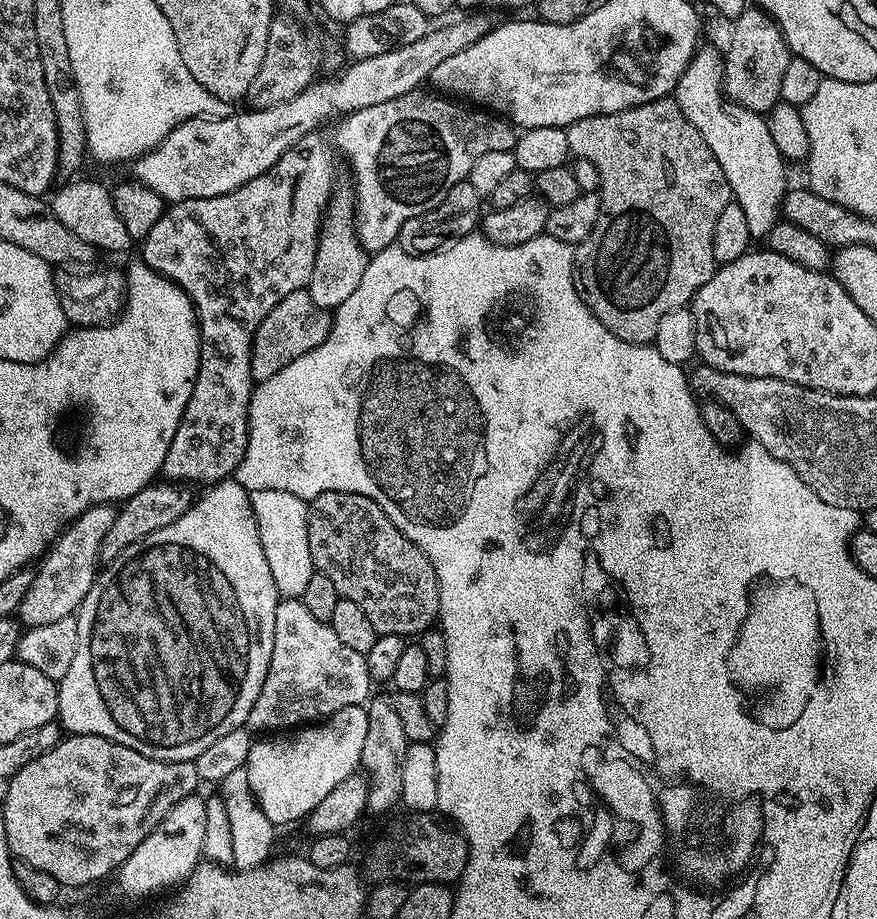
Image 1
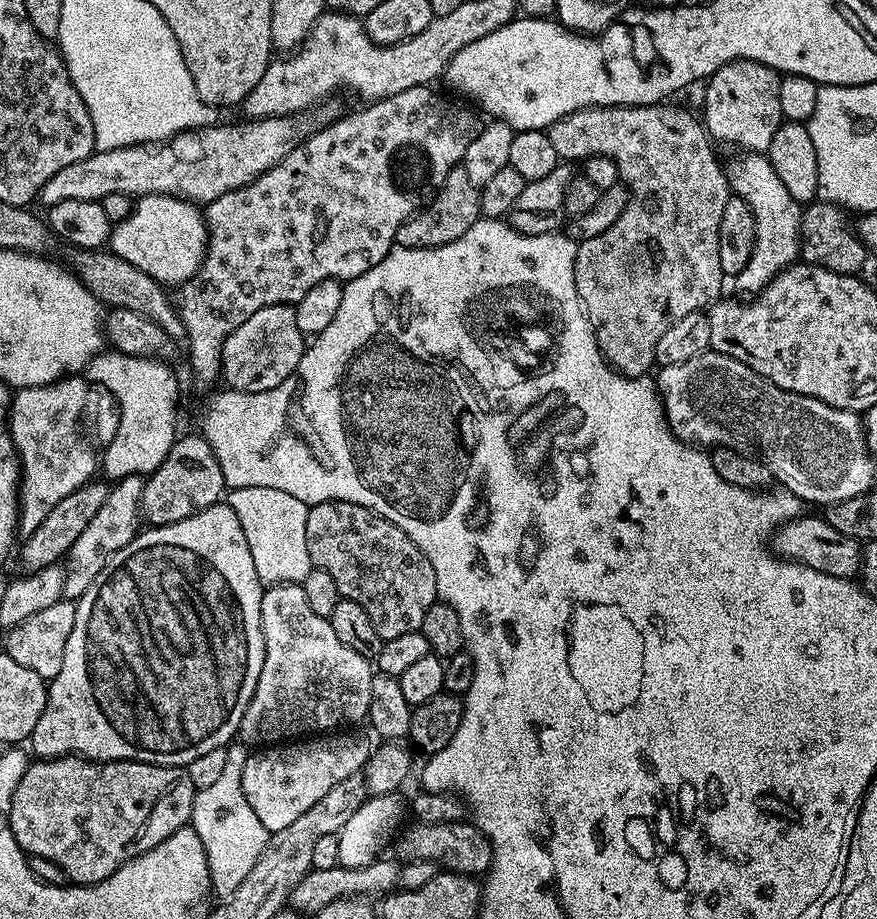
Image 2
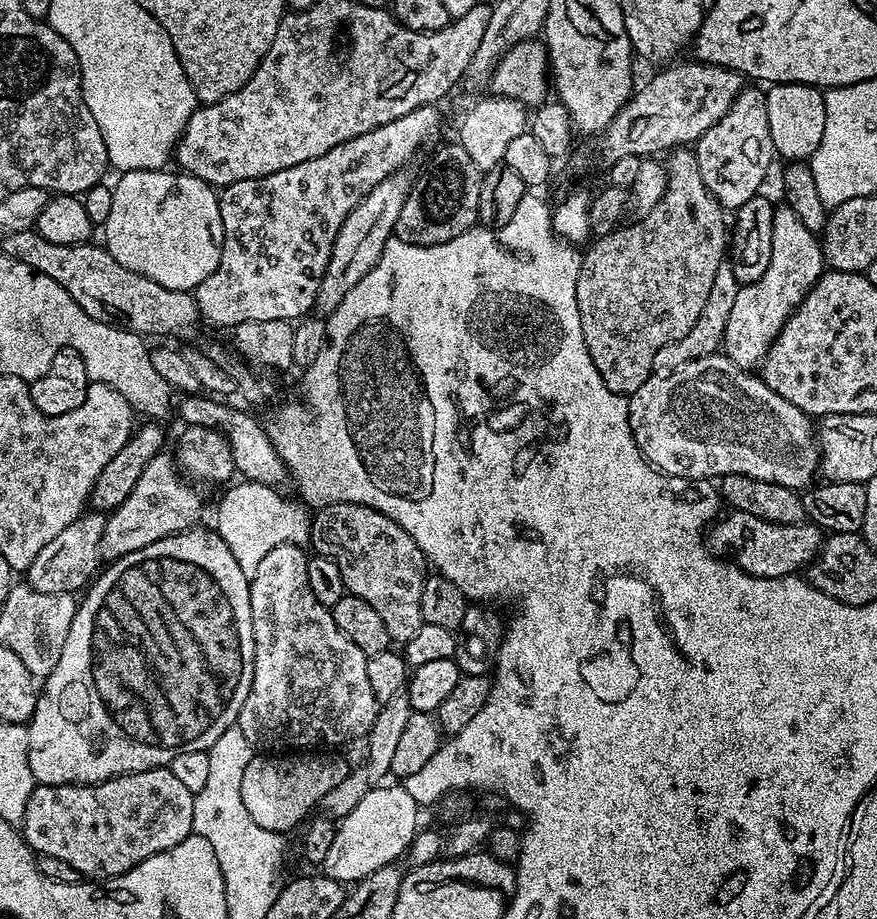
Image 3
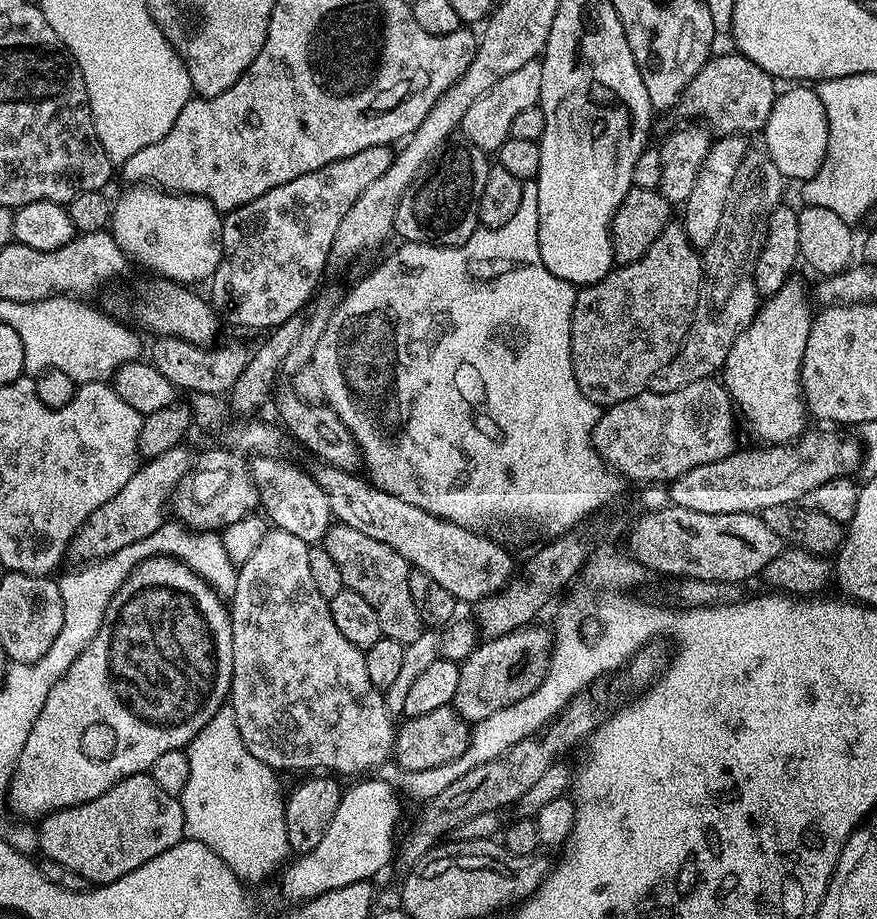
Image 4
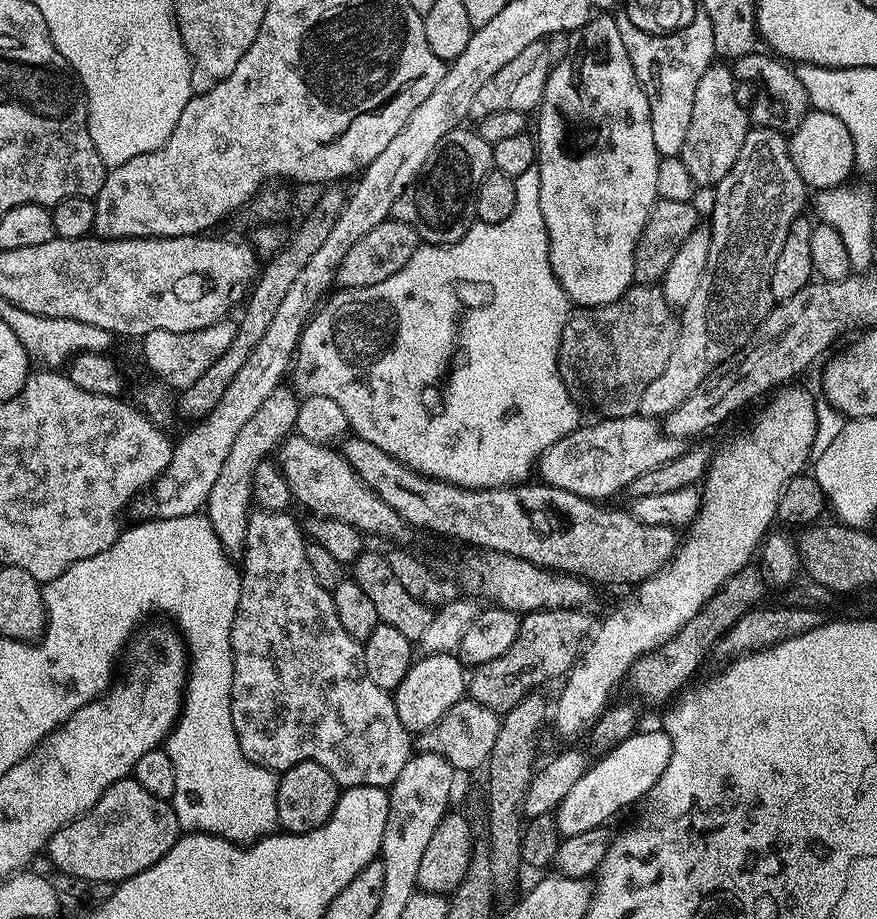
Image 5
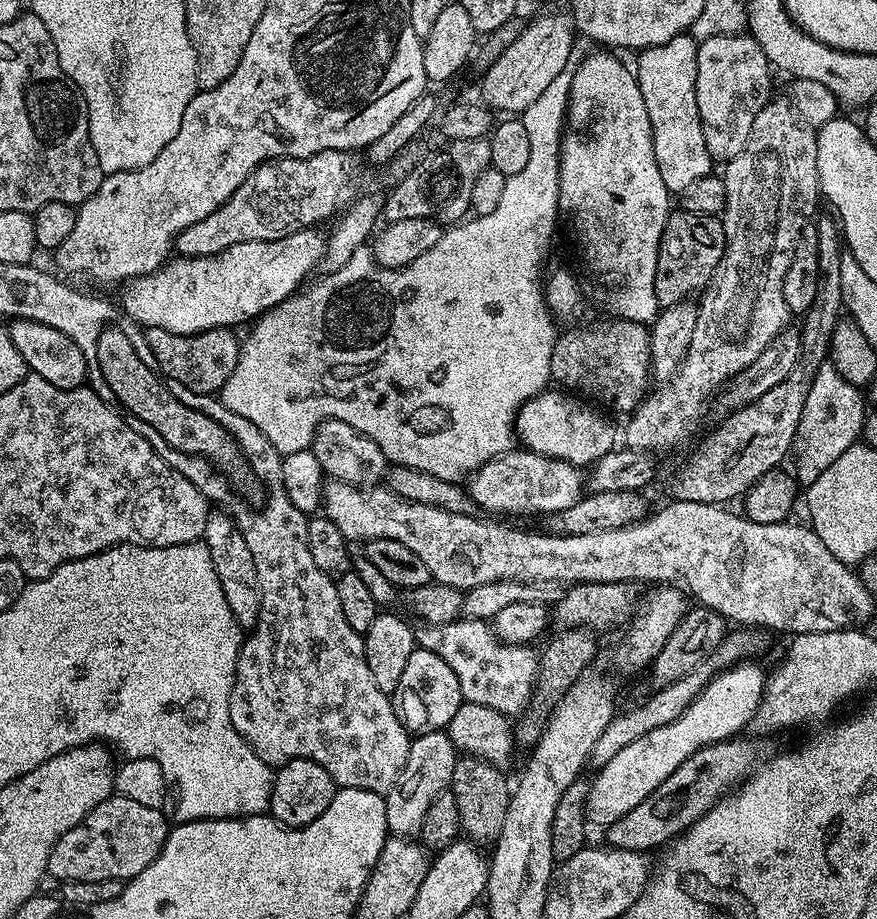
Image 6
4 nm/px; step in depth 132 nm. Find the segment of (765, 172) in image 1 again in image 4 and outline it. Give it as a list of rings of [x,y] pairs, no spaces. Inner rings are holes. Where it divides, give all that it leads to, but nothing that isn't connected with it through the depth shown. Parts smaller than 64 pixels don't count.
[[[796,278],[788,279],[782,286],[782,290],[778,290],[773,296],[767,297],[761,303],[760,307],[756,310],[756,316],[750,321],[748,325],[744,327],[744,332],[738,334],[738,338],[734,342],[734,346],[730,346],[730,354],[726,354],[726,362],[722,369],[722,383],[728,390],[729,396],[732,397],[732,403],[740,412],[744,415],[744,420],[748,423],[748,428],[757,436],[758,439],[762,440],[765,445],[771,446],[774,444],[787,444],[789,442],[795,442],[804,435],[806,431],[806,425],[804,423],[810,420],[808,410],[804,406],[804,391],[800,389],[800,367],[802,366],[802,354],[806,354],[806,338],[810,338],[810,326],[812,325],[814,314],[812,309],[808,306],[808,300],[810,304],[810,296],[804,293],[802,285],[796,281]]]

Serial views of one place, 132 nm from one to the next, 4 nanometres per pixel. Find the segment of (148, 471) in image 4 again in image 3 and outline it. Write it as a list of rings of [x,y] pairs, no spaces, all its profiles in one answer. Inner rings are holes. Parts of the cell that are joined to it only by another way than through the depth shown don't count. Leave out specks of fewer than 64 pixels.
[[[90,510],[81,514],[74,522],[70,522],[70,526],[66,526],[66,530],[62,530],[62,534],[58,534],[58,538],[53,538],[40,551],[38,558],[30,562],[26,583],[34,590],[38,590],[38,594],[66,594],[67,592],[76,594],[87,589],[102,564],[100,539],[104,533],[105,519],[105,513]]]

